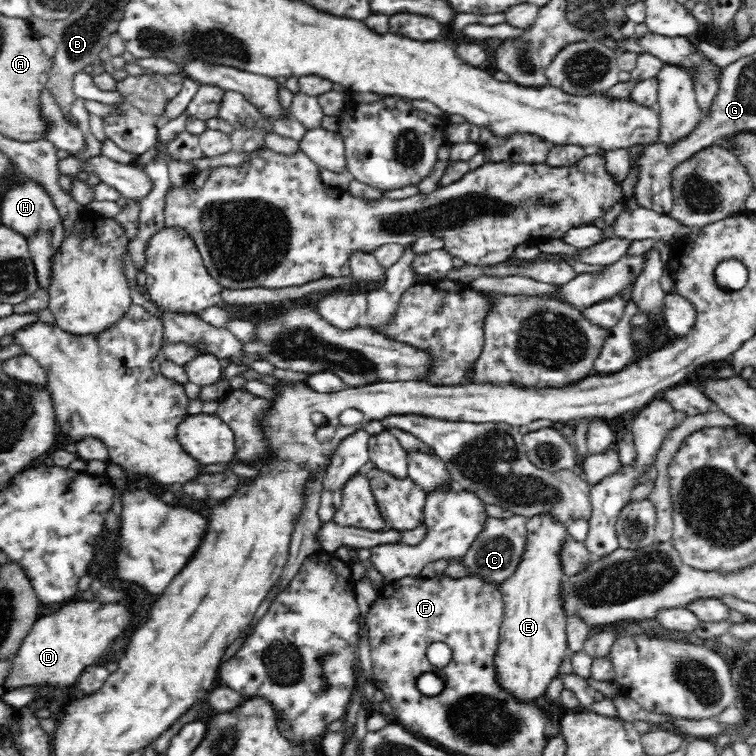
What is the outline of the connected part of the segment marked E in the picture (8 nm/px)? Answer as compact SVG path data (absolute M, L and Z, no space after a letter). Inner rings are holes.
M548 515L527 518L526 529L528 548L524 562L512 578L499 583L504 616L494 654L496 685L518 703L540 702L550 682L560 676L560 665L569 652L566 614L559 598L564 573L557 556L568 532Z

